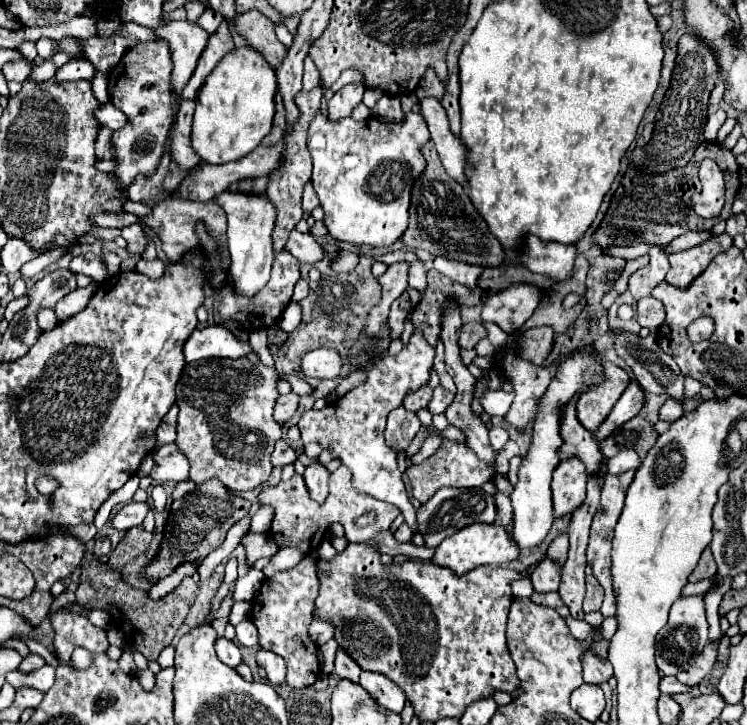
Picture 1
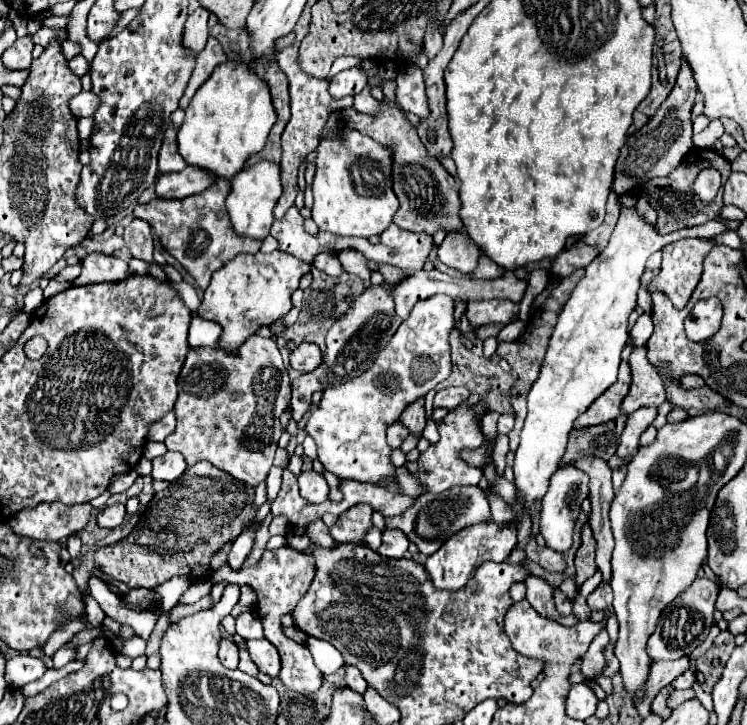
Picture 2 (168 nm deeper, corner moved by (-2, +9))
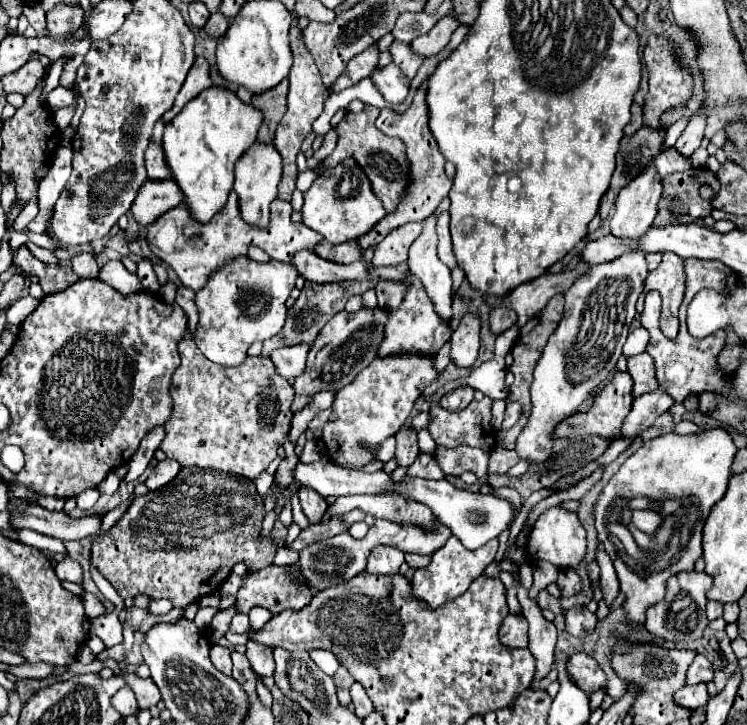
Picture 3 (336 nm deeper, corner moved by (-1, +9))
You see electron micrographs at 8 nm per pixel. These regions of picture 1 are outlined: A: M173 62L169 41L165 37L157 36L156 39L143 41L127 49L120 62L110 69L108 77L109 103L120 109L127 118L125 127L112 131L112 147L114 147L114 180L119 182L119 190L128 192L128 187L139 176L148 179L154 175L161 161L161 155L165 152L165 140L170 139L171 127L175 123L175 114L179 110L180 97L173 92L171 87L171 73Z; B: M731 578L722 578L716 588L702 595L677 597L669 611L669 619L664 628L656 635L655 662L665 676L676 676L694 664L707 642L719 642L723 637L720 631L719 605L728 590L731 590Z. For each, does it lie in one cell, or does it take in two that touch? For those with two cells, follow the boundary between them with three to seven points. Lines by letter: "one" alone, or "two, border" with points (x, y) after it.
A: one
B: two, border (704, 594), (704, 612), (708, 623), (707, 637), (709, 641)

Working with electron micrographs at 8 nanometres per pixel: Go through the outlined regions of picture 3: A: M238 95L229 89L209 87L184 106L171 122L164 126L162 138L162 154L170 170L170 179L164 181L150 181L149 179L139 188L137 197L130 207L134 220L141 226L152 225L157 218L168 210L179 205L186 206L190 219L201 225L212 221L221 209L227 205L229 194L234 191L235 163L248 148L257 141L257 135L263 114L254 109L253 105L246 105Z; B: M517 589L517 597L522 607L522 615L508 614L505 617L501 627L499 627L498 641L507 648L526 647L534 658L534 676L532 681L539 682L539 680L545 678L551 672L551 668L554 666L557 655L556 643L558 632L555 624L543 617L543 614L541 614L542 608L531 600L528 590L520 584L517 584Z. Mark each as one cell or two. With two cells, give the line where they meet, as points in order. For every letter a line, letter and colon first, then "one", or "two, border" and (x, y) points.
A: two, border (170, 178), (180, 191), (182, 204)
B: two, border (522, 614), (527, 623), (526, 647)

